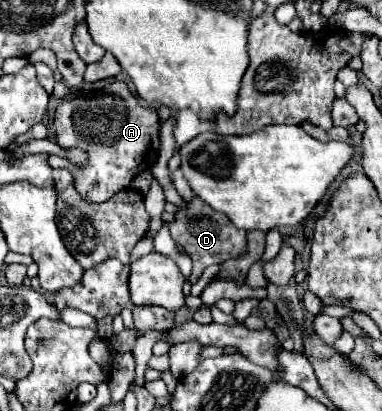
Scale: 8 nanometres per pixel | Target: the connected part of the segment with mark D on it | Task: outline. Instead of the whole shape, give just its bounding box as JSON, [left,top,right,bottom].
[168,198,246,284]

